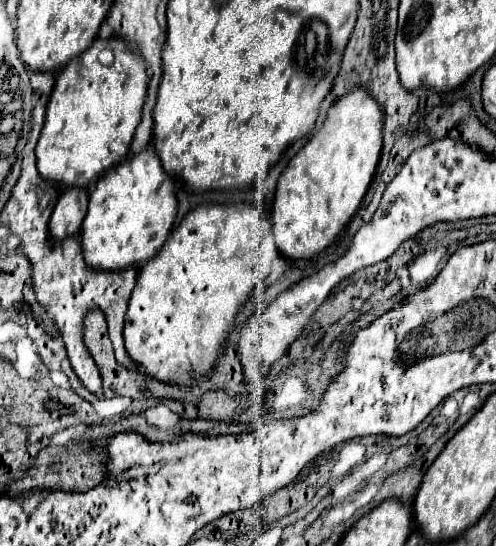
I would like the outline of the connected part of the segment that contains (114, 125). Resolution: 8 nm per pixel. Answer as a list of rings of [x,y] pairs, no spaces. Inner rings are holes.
[[[117,37],[111,41],[97,39],[89,51],[63,67],[49,97],[45,125],[35,147],[39,173],[61,187],[87,187],[111,169],[111,165],[123,161],[141,121],[147,81],[149,75],[143,59],[131,51],[129,43]],[[103,47],[111,47],[115,55],[113,65],[97,61],[97,53]]]

